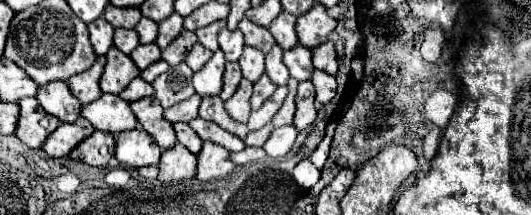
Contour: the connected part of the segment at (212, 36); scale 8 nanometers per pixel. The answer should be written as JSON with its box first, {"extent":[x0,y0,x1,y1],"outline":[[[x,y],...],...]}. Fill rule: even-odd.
{"extent":[196,21,226,51],"outline":[[[216,21],[216,23],[208,25],[208,27],[198,29],[198,31],[196,31],[198,41],[200,41],[204,47],[208,47],[210,51],[218,51],[218,49],[220,49],[220,47],[218,47],[218,31],[220,31],[222,27],[226,27],[226,21]]]}

